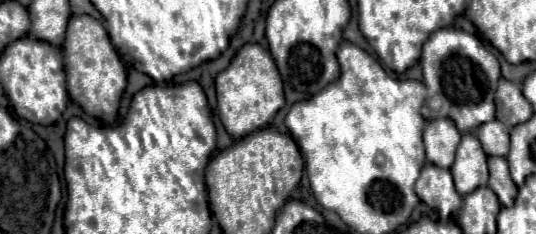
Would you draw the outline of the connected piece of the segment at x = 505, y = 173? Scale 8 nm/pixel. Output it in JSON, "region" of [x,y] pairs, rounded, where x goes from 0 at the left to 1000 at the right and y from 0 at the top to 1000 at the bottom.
{"region":[[[910,671],[910,722],[914,722],[914,808],[929,833],[933,868],[940,885],[955,885],[963,850],[963,791],[951,774],[951,731],[940,671]]]}

